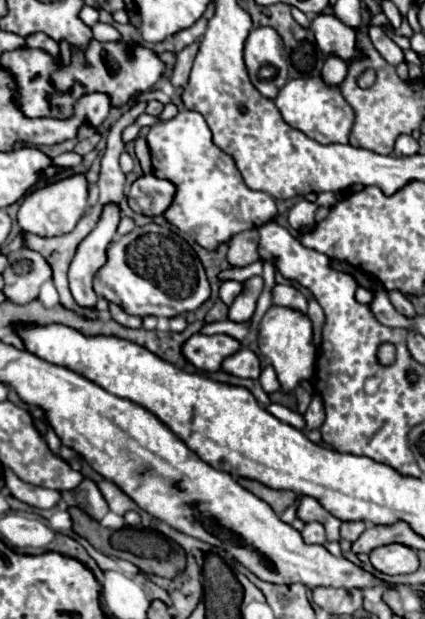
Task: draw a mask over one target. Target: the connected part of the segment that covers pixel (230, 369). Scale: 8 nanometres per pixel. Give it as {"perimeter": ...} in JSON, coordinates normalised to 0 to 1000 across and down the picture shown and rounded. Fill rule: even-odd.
{"perimeter":[[[565,564],[546,577],[536,577],[522,590],[522,596],[541,606],[555,609],[579,609],[579,612],[607,612],[612,609],[612,583],[588,564]]]}

